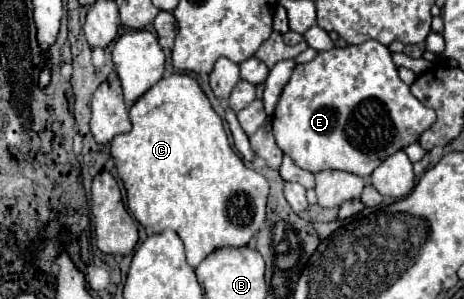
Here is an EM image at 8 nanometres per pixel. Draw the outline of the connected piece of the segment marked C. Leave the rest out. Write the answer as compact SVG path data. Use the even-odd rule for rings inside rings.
M187 73L163 77L131 105L129 117L133 129L111 139L111 157L115 159L117 173L127 191L129 213L143 227L155 233L161 233L163 229L177 231L191 267L197 267L217 247L247 245L255 231L259 231L265 223L269 183L261 173L249 169L235 153L223 129L221 117L213 111L199 83Z

